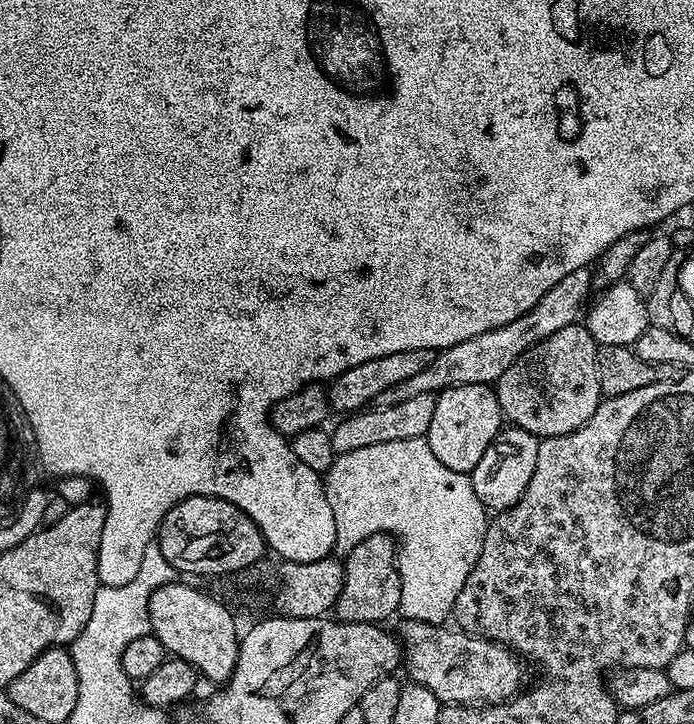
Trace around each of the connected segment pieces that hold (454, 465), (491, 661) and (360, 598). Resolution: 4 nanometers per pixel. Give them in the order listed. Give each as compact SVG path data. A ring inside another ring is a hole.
M489 385L454 386L436 396L434 418L430 418L426 439L430 450L434 450L434 458L438 458L442 466L455 472L471 474L474 466L478 466L482 454L486 454L486 446L494 442L501 427L500 403Z
M401 619L398 639L402 645L402 664L408 667L407 679L413 684L426 686L430 694L440 700L441 705L462 704L465 706L483 706L485 704L503 704L521 691L524 680L524 668L521 657L511 648L486 640L482 636L473 636L471 632L457 630L455 627L427 624L421 620Z
M375 532L370 538L358 542L358 546L354 546L346 553L342 563L344 581L342 582L342 590L336 599L335 619L345 624L380 624L400 612L402 586L400 585L400 568L398 567L398 544L389 533Z

